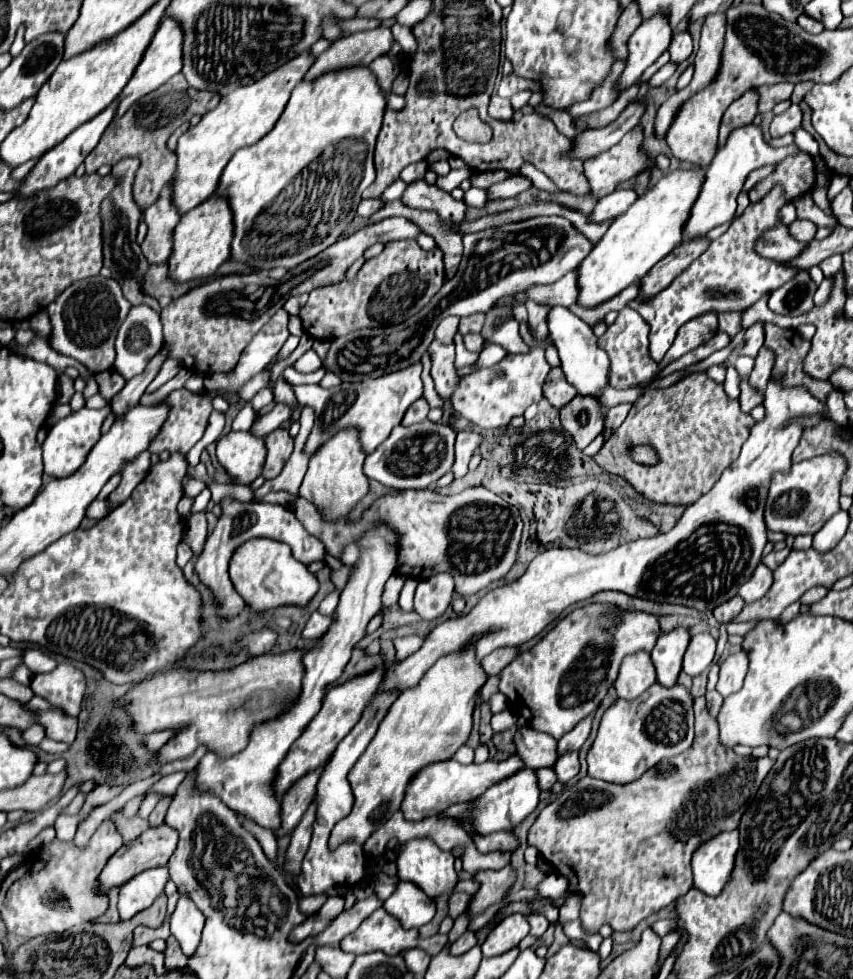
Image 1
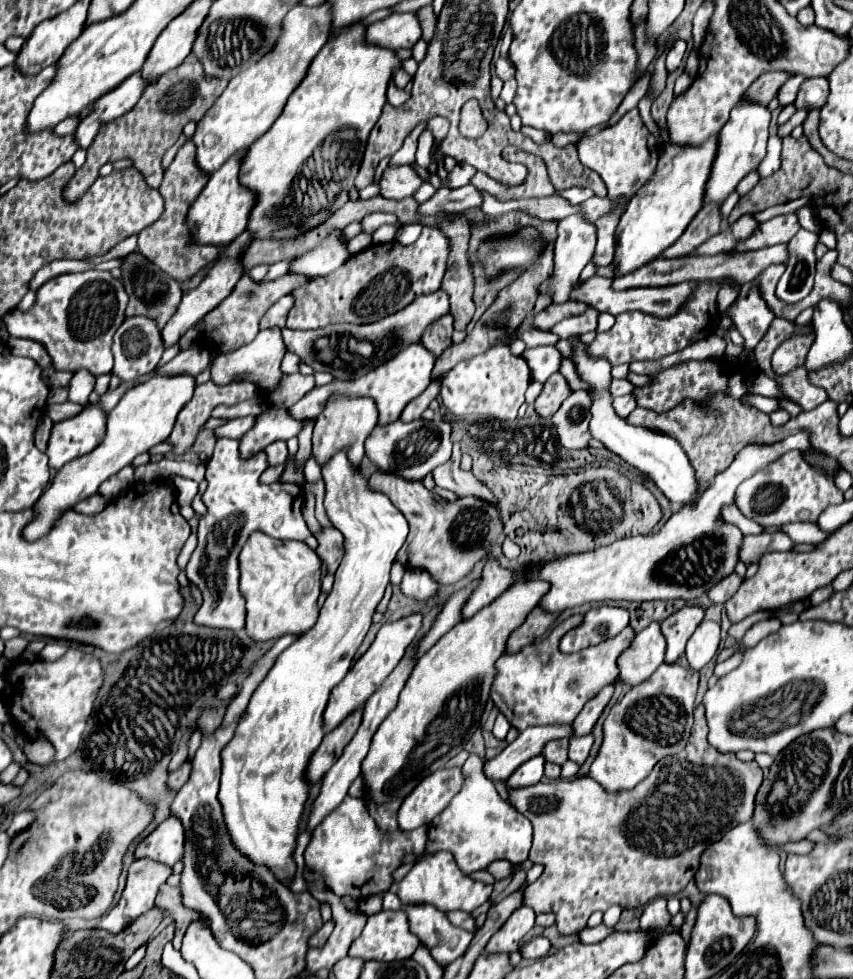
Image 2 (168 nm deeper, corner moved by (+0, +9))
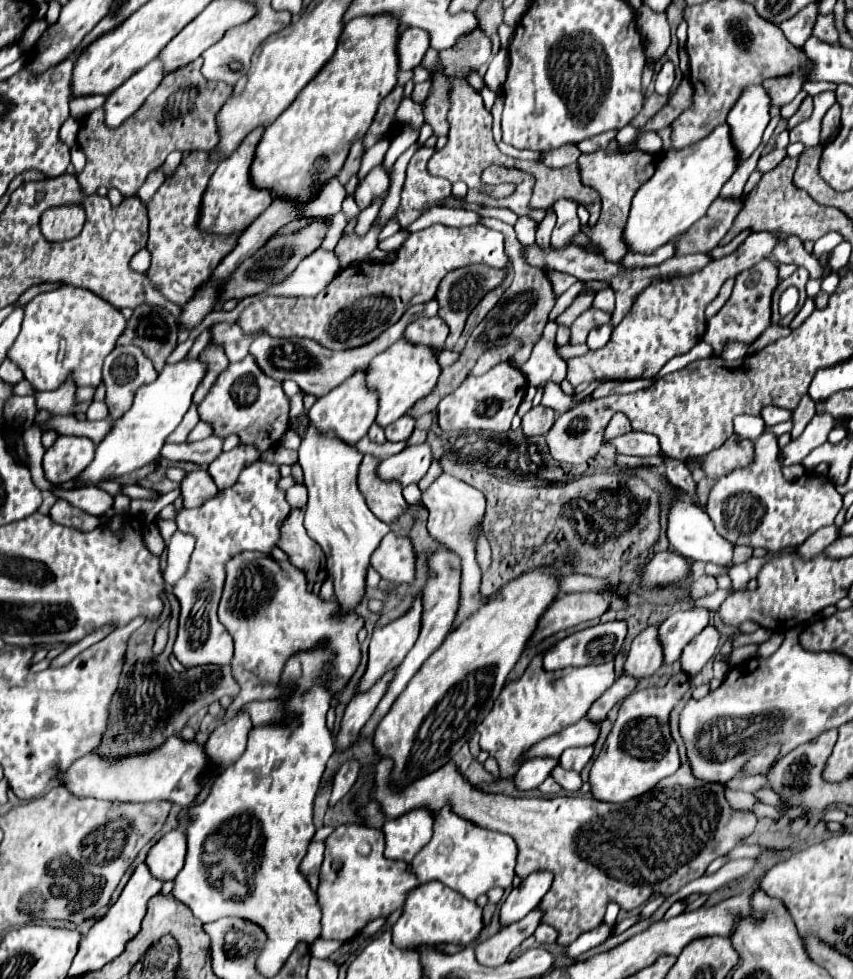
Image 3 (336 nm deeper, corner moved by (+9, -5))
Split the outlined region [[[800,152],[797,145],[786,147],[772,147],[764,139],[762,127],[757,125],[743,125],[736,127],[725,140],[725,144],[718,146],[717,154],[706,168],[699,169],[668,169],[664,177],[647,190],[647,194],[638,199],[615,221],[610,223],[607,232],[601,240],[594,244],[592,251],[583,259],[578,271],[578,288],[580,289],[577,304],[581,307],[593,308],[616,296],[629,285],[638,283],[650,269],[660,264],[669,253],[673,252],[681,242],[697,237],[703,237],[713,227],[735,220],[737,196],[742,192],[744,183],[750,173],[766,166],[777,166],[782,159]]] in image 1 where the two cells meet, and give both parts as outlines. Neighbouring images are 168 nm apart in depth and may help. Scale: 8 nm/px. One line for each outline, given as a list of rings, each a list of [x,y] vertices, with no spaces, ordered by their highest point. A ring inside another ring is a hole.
[[[743,125],[736,127],[725,140],[725,144],[718,146],[717,154],[706,167],[706,175],[699,197],[695,200],[689,220],[684,227],[684,241],[703,237],[713,227],[722,223],[730,223],[735,220],[737,209],[737,196],[742,192],[744,183],[750,173],[766,166],[777,166],[782,159],[800,152],[797,145],[786,147],[772,147],[770,142],[764,139],[762,127],[757,125]]]
[[[706,168],[699,169],[668,169],[664,177],[647,190],[647,194],[638,199],[615,221],[610,223],[607,232],[601,240],[594,244],[592,251],[583,259],[578,271],[578,288],[580,289],[577,304],[581,307],[593,308],[616,296],[629,285],[638,283],[650,269],[660,264],[669,253],[673,252],[678,245],[681,245],[684,238],[685,223],[689,220],[691,208],[695,203],[701,186],[703,186],[706,175]]]

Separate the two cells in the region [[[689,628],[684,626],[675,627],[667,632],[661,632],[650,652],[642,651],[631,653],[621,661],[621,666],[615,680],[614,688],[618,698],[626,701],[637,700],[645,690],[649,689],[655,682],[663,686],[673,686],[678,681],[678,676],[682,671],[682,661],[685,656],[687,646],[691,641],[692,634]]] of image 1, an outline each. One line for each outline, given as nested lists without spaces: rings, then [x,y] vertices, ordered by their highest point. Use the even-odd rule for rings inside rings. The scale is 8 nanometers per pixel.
[[[675,627],[667,632],[661,632],[650,651],[655,669],[656,679],[663,686],[673,686],[678,681],[682,671],[682,661],[692,634],[689,628]]]
[[[640,650],[622,659],[614,688],[618,698],[632,701],[637,700],[655,682],[656,669],[650,652]]]

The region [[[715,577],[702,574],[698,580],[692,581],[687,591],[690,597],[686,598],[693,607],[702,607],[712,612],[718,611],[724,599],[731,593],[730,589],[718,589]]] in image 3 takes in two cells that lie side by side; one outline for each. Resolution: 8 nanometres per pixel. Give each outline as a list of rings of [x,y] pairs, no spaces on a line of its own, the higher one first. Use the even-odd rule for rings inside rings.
[[[702,574],[698,580],[692,581],[690,586],[688,586],[687,591],[690,592],[690,597],[694,599],[702,598],[714,593],[714,591],[718,589],[716,581],[715,577]]]
[[[716,589],[714,593],[706,595],[702,598],[694,599],[692,597],[686,598],[686,602],[689,602],[693,607],[702,607],[705,610],[711,610],[712,612],[718,611],[724,599],[731,593],[730,589]]]

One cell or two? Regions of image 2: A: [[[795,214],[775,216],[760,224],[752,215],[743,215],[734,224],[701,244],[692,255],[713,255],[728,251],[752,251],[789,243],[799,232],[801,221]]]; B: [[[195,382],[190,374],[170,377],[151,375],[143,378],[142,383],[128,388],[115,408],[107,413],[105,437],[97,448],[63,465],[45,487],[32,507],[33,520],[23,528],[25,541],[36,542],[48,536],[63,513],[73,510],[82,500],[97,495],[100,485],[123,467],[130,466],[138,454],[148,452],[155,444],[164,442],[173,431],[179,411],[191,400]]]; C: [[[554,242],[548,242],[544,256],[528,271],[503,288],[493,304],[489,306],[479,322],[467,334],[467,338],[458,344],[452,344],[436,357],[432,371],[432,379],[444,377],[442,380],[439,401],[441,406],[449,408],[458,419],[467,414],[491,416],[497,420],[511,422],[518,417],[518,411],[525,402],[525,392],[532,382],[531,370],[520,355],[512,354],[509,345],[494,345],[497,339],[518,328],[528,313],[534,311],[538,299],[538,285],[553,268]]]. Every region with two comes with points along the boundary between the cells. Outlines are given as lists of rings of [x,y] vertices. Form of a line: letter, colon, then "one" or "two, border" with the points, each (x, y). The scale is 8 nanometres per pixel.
A: two, border (760, 224), (748, 237), (735, 249)
B: one
C: two, border (493, 345), (480, 354), (463, 359), (443, 376)

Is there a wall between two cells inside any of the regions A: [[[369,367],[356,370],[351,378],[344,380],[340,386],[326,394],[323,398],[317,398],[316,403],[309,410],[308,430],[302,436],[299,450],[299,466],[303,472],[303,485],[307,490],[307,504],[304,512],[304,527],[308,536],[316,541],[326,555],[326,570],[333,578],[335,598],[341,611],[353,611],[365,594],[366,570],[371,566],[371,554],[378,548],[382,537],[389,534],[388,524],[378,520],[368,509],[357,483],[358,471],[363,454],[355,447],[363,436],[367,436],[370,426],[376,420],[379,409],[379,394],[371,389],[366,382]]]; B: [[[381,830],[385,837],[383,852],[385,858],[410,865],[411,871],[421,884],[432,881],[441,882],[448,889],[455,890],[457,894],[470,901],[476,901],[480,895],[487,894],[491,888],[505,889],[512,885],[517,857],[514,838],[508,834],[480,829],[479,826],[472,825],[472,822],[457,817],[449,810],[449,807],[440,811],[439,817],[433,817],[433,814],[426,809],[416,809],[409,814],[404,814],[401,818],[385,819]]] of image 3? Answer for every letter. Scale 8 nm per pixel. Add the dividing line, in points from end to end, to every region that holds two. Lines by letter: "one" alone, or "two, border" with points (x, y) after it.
A: two, border (310, 423), (322, 431), (332, 430), (348, 444), (354, 445)
B: two, border (435, 817), (431, 837), (413, 857), (410, 865)

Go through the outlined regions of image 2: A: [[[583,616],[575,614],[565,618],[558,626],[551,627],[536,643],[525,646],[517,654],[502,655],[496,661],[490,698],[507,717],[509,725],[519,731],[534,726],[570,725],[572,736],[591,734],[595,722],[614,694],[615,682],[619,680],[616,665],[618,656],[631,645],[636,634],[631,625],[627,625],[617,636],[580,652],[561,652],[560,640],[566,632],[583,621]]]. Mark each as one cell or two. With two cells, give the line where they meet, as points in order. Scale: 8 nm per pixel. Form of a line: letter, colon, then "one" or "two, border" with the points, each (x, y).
A: two, border (614, 684), (608, 683), (589, 699), (570, 725)

